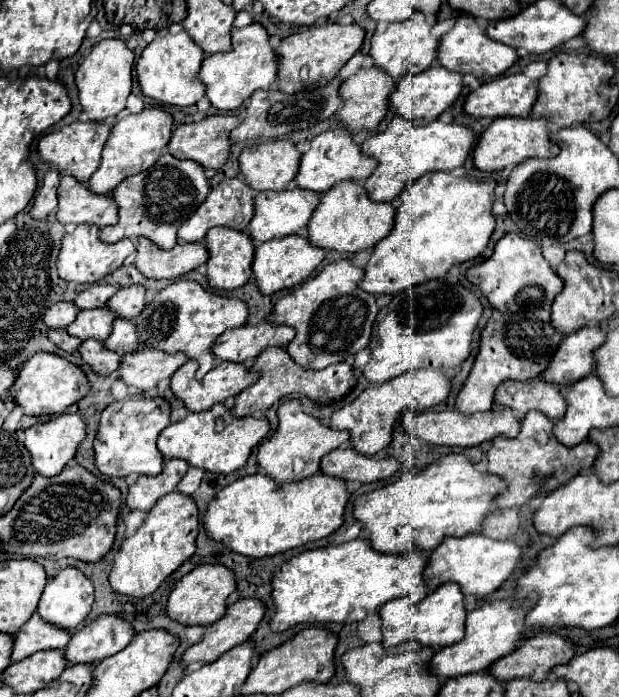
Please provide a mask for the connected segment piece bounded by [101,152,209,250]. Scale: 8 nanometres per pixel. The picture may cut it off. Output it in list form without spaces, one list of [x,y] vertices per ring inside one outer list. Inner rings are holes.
[[[169,152],[153,164],[153,168],[123,180],[113,198],[119,204],[119,222],[101,230],[103,242],[117,242],[123,238],[151,238],[159,248],[173,248],[177,244],[177,228],[197,210],[197,204],[209,194],[209,178],[205,170],[193,160],[177,160]]]

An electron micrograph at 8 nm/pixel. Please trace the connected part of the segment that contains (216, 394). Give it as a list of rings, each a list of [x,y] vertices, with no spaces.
[[[187,360],[171,378],[171,390],[177,398],[181,398],[185,402],[185,406],[191,412],[203,412],[209,410],[213,404],[217,402],[225,402],[227,398],[233,398],[241,392],[241,388],[247,388],[249,384],[253,384],[253,380],[257,380],[257,376],[253,376],[253,372],[249,372],[249,366],[237,364],[237,362],[217,362],[213,366],[213,370],[201,380],[195,380],[195,372],[197,372],[197,364],[195,360]]]

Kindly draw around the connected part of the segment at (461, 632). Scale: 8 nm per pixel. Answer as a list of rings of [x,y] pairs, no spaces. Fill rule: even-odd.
[[[445,582],[435,592],[431,592],[421,602],[409,602],[409,598],[397,598],[381,606],[381,632],[383,632],[383,644],[385,646],[397,646],[405,642],[419,642],[425,646],[441,648],[455,644],[463,640],[465,636],[465,604],[463,604],[463,592],[459,584]]]

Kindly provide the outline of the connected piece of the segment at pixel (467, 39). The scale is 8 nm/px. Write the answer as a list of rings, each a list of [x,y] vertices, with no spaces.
[[[461,14],[455,20],[455,26],[445,36],[441,36],[437,58],[439,58],[439,64],[449,70],[457,70],[461,74],[475,74],[479,80],[489,80],[505,74],[517,62],[519,56],[515,48],[509,48],[507,44],[491,40],[485,28],[481,28],[473,16]]]

